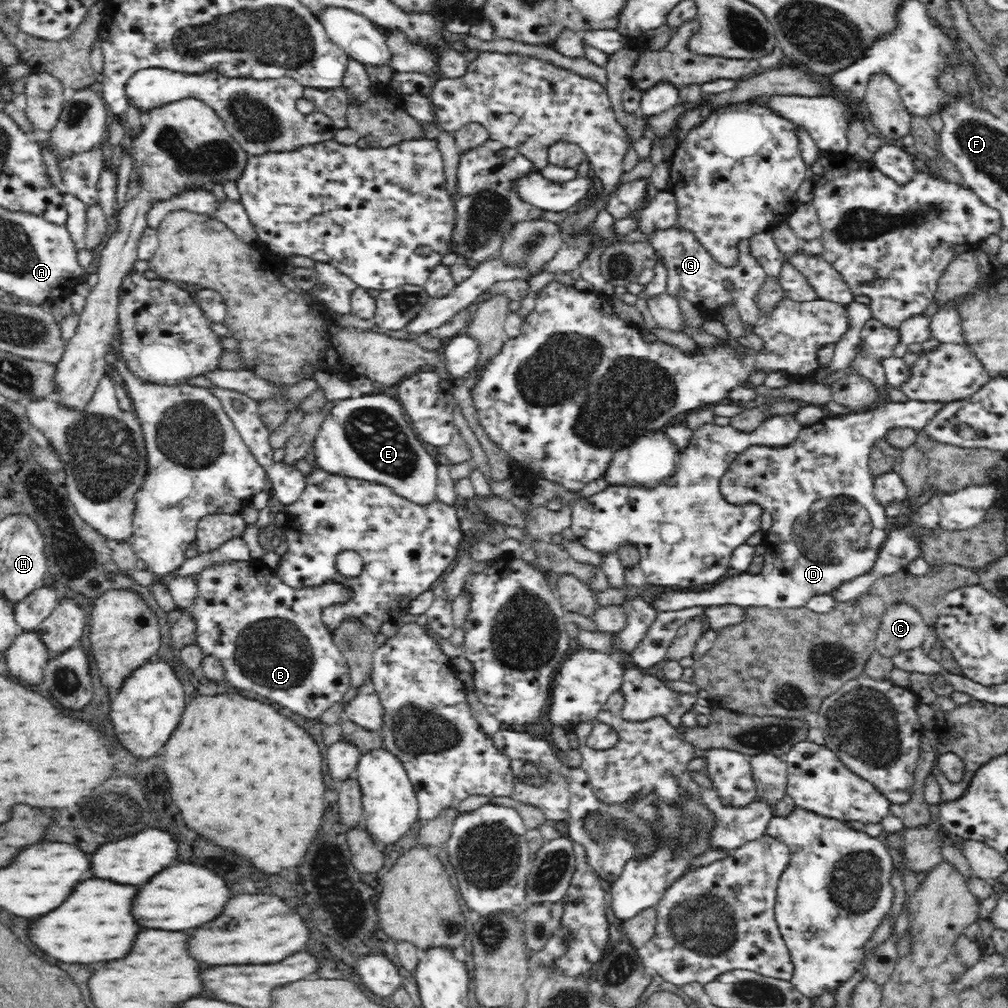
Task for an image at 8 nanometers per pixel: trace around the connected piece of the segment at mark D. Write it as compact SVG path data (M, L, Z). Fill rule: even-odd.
M907 400L888 402L877 409L863 413L851 412L845 415L822 419L804 426L798 438L782 449L766 445L754 445L741 452L721 478L720 490L726 501L733 503L757 502L772 516L772 529L765 532L762 544L776 558L776 566L766 564L762 574L731 573L728 578L714 585L710 590L700 592L672 590L656 596L652 607L658 612L684 610L694 606L733 605L744 608L765 607L789 610L806 607L810 598L836 593L846 582L873 573L878 556L888 537L888 520L884 505L877 499L874 490L874 474L870 469L870 452L877 440L884 439L894 427L922 429L938 412L942 402L920 402Z

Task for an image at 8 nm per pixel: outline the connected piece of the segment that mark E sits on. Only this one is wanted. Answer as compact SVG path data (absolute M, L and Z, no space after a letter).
M356 396L329 405L326 416L314 442L314 461L316 466L330 473L362 479L391 488L398 496L407 498L418 506L430 506L436 502L438 486L438 463L430 455L419 437L404 417L405 410L400 401L392 396Z

